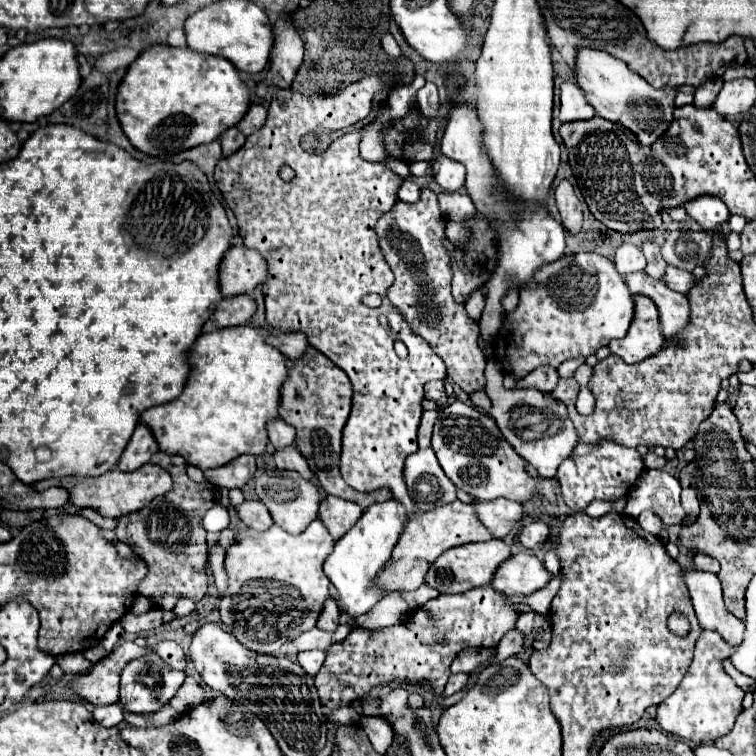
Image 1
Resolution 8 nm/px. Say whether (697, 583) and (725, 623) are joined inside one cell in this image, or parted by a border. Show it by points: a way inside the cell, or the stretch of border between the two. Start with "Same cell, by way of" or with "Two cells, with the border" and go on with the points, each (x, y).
Same cell, by way of (713, 594)

